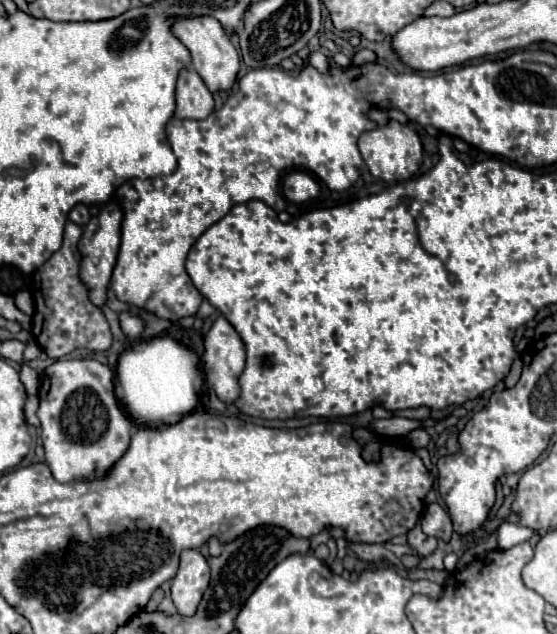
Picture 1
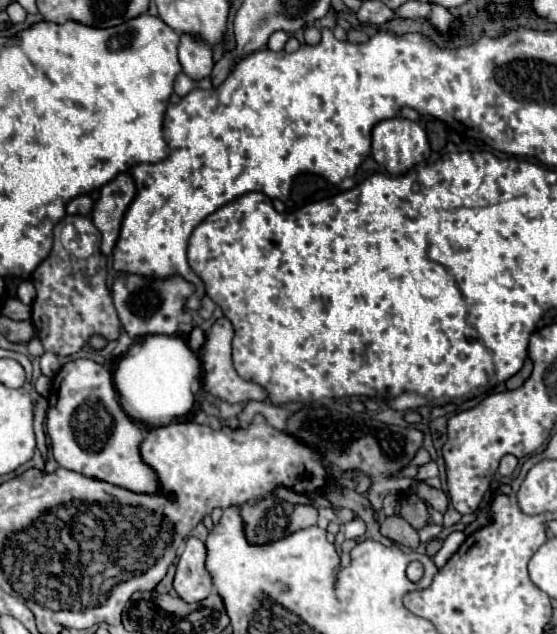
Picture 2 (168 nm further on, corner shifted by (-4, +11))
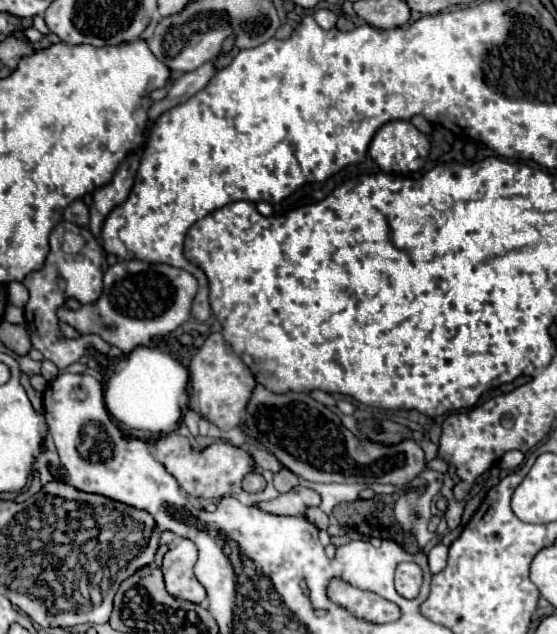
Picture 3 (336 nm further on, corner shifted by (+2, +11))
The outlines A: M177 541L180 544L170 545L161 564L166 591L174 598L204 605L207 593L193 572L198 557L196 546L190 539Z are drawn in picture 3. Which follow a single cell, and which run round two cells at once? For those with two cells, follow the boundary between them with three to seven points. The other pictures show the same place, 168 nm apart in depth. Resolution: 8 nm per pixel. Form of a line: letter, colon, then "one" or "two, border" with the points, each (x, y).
A: one

